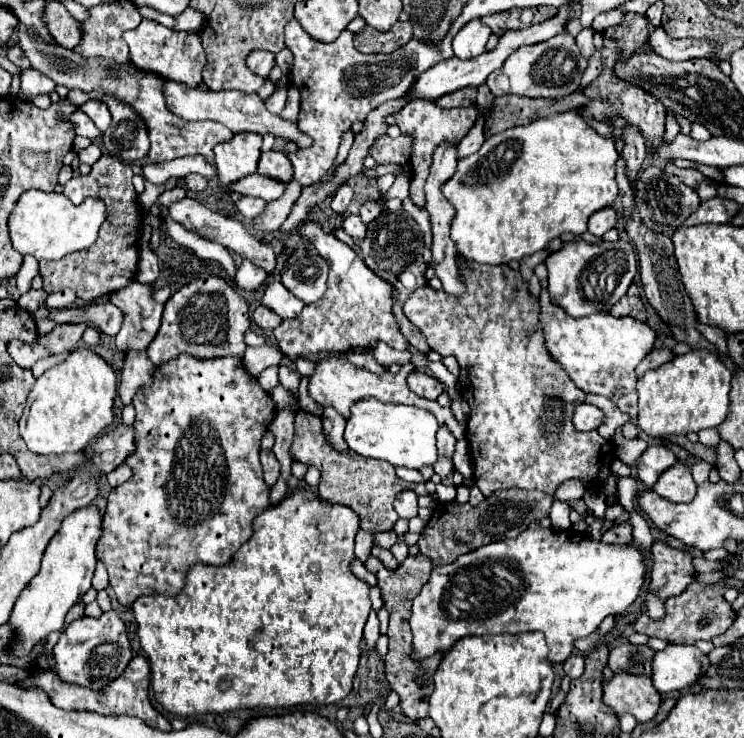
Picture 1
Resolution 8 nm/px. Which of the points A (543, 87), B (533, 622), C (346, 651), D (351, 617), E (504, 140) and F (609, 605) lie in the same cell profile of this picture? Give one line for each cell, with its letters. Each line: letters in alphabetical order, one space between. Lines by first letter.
A
B F
C D
E

